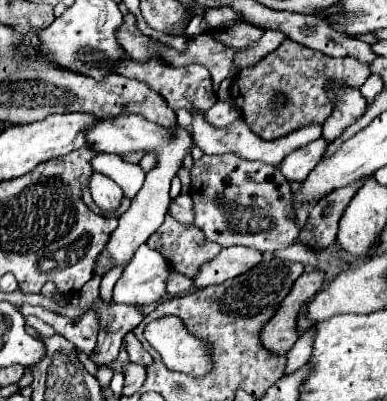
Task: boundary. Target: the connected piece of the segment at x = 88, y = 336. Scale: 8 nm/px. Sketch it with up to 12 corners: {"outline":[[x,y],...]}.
{"outline":[[23,305],[25,318],[36,315],[82,353],[92,353],[98,335],[94,311],[78,321],[40,306]]}

